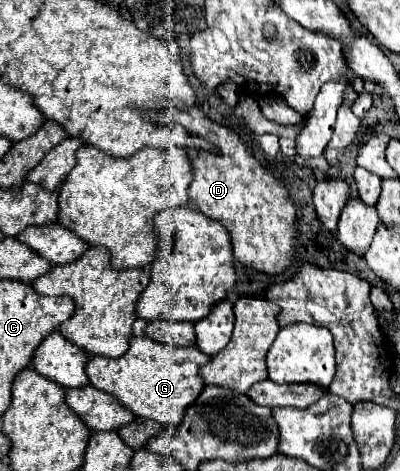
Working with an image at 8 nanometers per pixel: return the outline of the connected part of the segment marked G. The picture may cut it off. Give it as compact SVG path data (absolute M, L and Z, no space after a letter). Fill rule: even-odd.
M132 337L130 349L118 359L92 357L86 365L90 385L100 391L114 395L124 407L128 407L136 417L146 417L158 421L160 425L178 427L186 409L198 399L204 389L200 377L200 367L210 361L198 347L170 347L150 337Z

